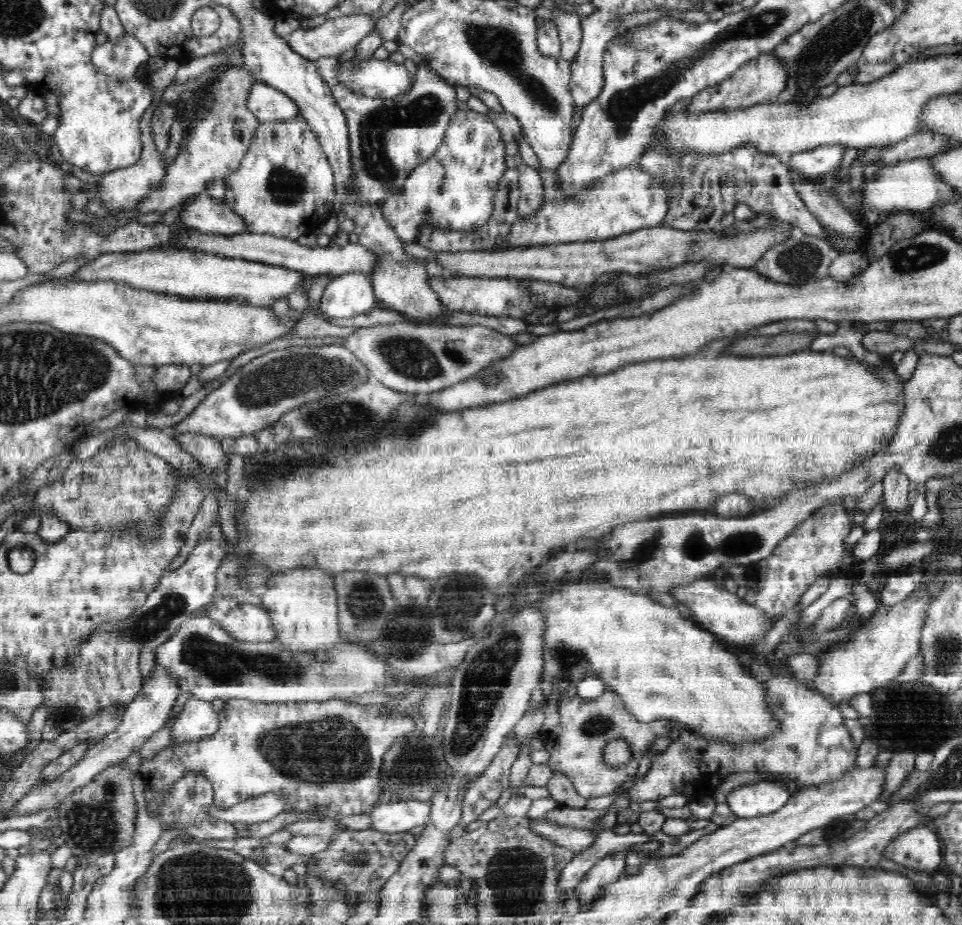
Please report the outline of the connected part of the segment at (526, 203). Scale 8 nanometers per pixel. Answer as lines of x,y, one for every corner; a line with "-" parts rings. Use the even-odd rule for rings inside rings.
517,162
519,171
519,187
521,200
518,206
519,216
527,216
534,213
543,204
543,184
540,173
526,164

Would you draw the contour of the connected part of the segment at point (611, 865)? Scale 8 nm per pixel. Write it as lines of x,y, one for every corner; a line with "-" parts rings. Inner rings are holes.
616,852
598,861
576,885
576,899
581,908
589,907
602,894
604,888
621,878
625,872
626,853

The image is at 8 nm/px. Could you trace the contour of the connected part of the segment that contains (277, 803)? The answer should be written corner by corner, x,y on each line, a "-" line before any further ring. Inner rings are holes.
262,794
239,802
230,808
209,807
208,816
229,823
243,822
247,825
266,822
282,813
284,802
279,795

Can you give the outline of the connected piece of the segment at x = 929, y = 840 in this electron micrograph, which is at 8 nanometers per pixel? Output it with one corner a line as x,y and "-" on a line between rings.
928,823
900,833
883,849
884,858
916,872
934,873
943,869
941,838

